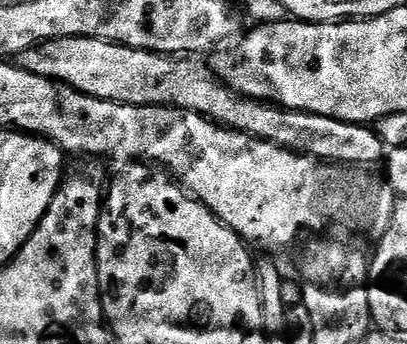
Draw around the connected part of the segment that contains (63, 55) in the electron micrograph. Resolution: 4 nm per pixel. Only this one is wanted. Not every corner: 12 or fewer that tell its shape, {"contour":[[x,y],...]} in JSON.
{"contour":[[57,38],[16,65],[100,100],[179,106],[326,164],[373,125],[243,98],[194,56]]}

